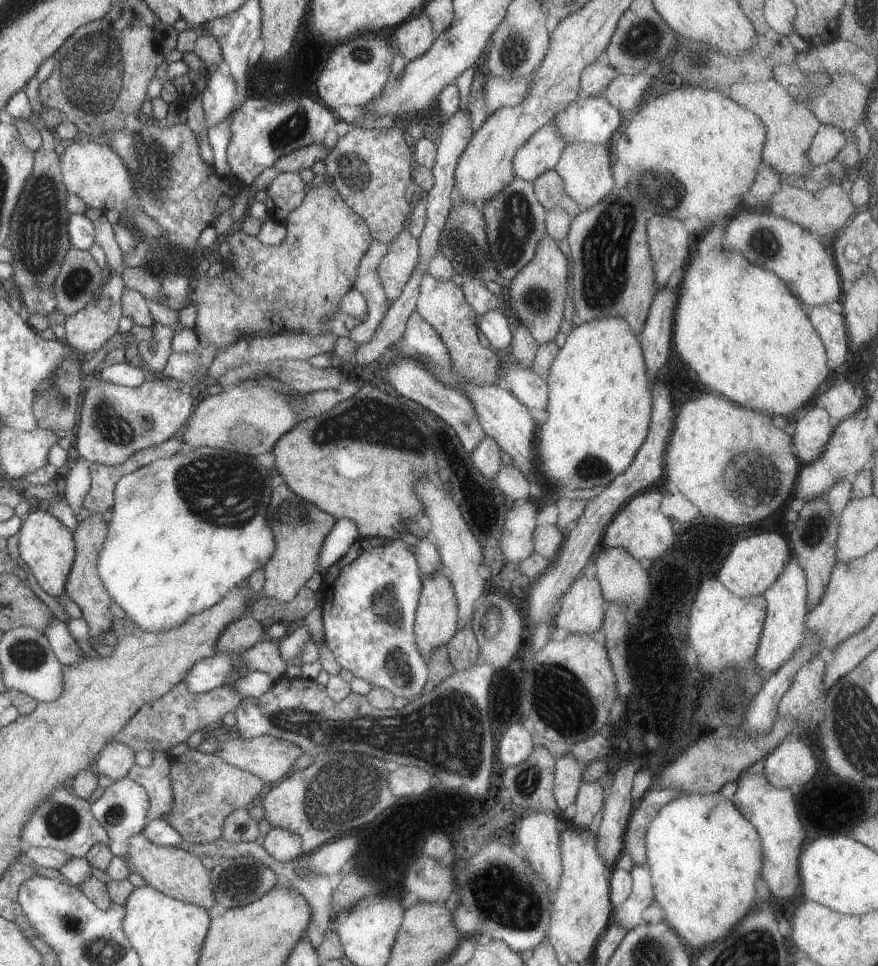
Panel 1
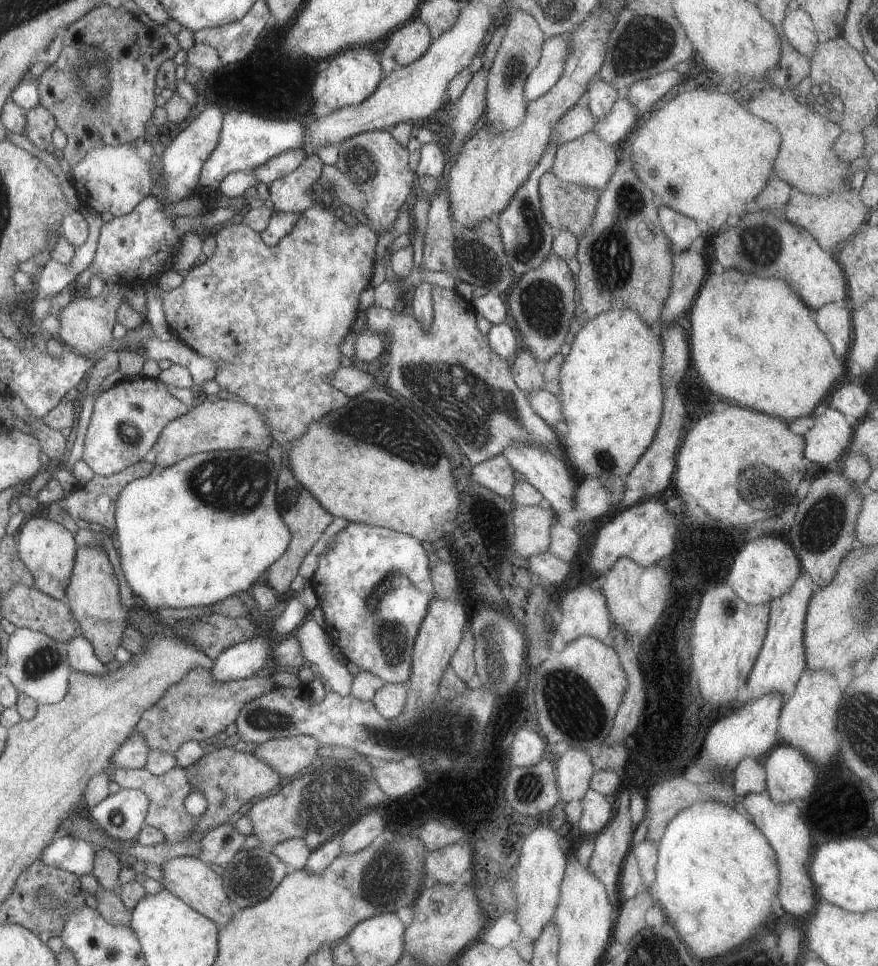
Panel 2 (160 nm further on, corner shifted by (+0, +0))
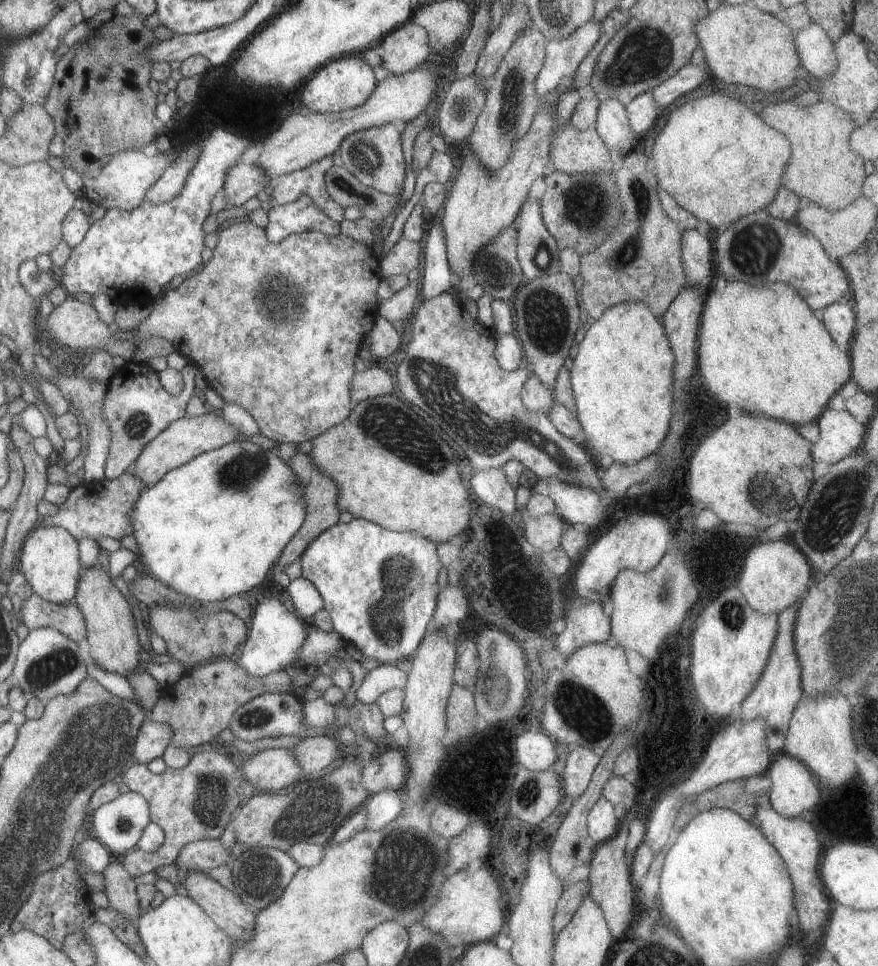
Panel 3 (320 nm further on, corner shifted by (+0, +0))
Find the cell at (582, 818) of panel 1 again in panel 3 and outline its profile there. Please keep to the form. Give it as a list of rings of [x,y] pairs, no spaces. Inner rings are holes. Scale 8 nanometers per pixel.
[[[603,796],[590,809],[587,816],[587,828],[597,845],[611,839],[617,833],[620,822],[614,813],[614,805]]]

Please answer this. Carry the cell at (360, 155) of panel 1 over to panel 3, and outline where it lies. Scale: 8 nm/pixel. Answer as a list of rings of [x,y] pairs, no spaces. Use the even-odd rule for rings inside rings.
[[[386,123],[350,133],[339,146],[338,154],[346,167],[365,187],[386,194],[400,193],[405,183],[406,164],[400,141],[401,126]]]

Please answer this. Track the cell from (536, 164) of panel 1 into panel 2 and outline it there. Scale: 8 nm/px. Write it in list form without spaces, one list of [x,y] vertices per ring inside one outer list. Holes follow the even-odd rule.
[[[575,105],[558,121],[551,140],[558,141],[558,146],[574,140],[593,130],[595,118],[581,105]]]

